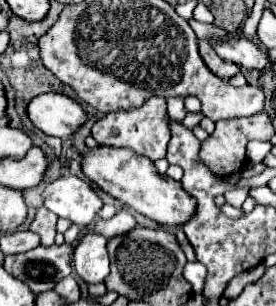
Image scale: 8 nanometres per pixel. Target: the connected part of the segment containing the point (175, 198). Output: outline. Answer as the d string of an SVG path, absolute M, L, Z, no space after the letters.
M112 146L90 148L86 154L82 154L80 166L88 180L92 180L112 198L120 200L122 204L130 206L132 210L150 220L156 220L160 224L184 224L184 220L192 216L194 202L184 192L182 184L168 176L158 174L148 158L138 156L128 148L112 148Z

